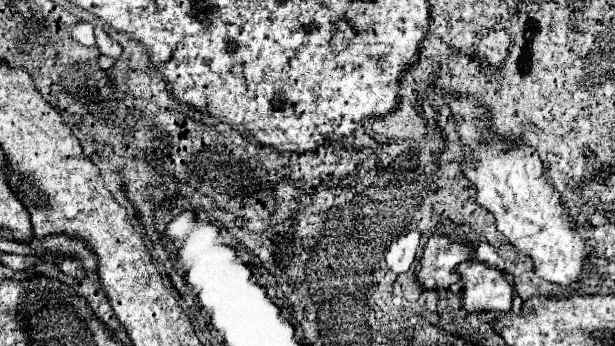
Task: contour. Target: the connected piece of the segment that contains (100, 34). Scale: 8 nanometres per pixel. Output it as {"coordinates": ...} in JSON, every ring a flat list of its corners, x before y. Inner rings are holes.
{"coordinates":[[96,26,96,28,94,28,94,36,96,36,96,46,100,48,100,52,102,52,104,56,112,56,114,60,120,58,122,46,120,46,118,42,114,42,114,40,104,32,102,26]]}

